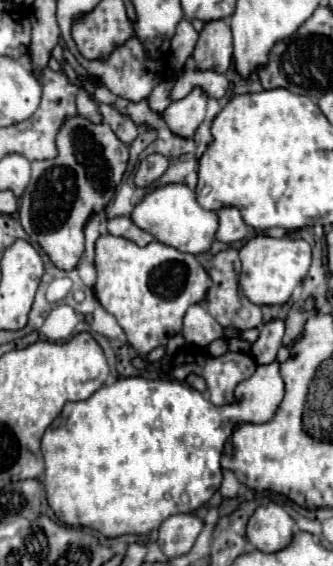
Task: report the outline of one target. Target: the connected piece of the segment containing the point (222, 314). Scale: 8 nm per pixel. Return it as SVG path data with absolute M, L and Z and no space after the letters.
M226 249L204 263L204 269L212 277L212 287L206 295L206 307L208 313L224 327L232 327L238 331L256 329L262 325L262 311L260 307L254 307L254 311L246 311L246 315L242 313L238 279L234 271L236 259L238 251Z

